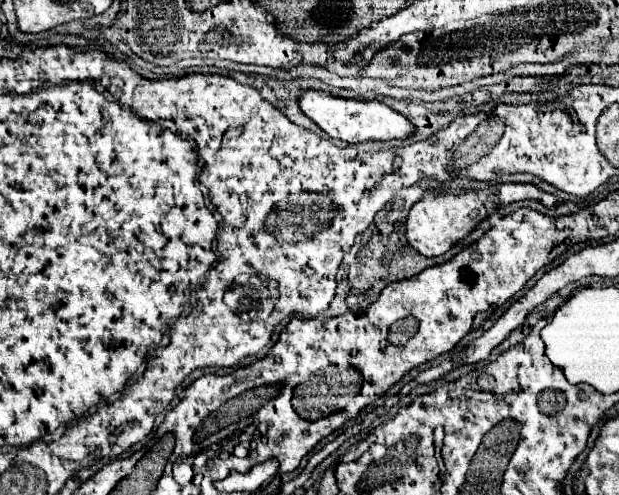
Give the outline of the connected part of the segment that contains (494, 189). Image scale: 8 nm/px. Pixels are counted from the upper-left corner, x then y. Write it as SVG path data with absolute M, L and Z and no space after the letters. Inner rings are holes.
M514 182L488 186L484 190L464 190L460 194L424 194L422 200L412 206L406 220L408 244L426 258L440 256L448 252L460 238L464 238L478 222L482 222L488 216L490 202L494 206L500 206L500 204L512 204L518 200L540 200L548 208L556 204L556 198L552 194L536 188L534 184L514 184Z

